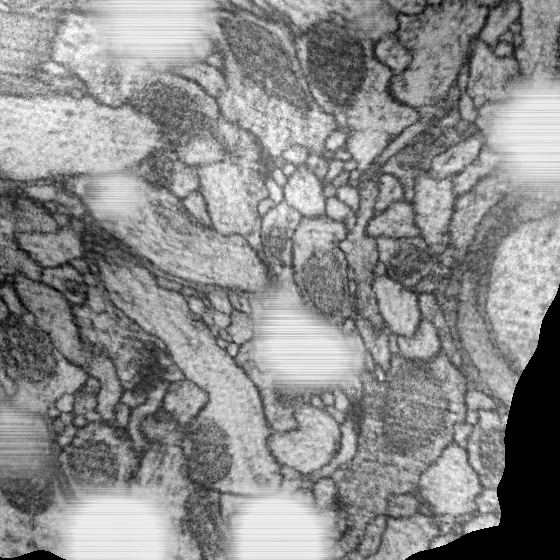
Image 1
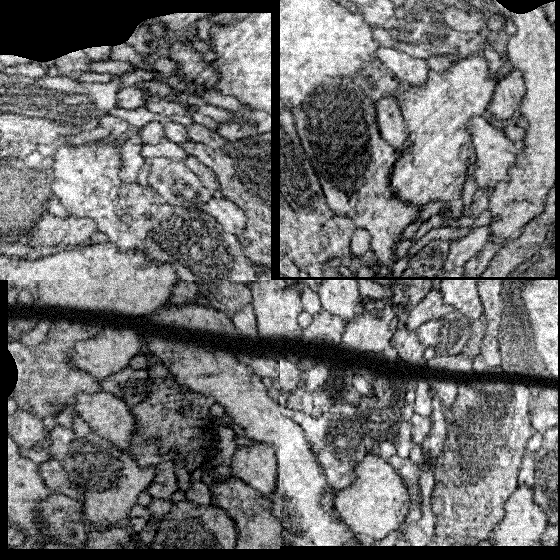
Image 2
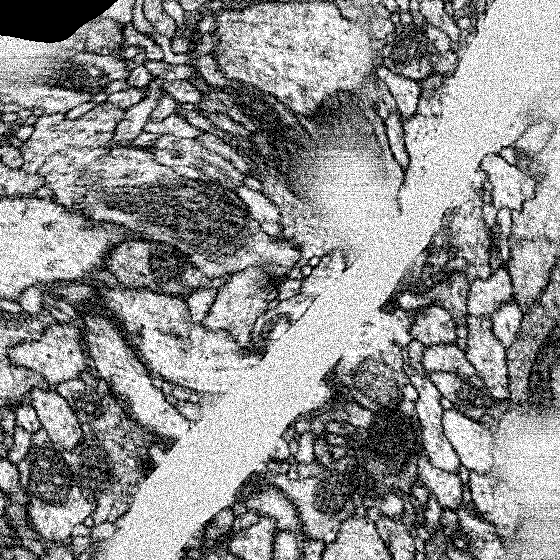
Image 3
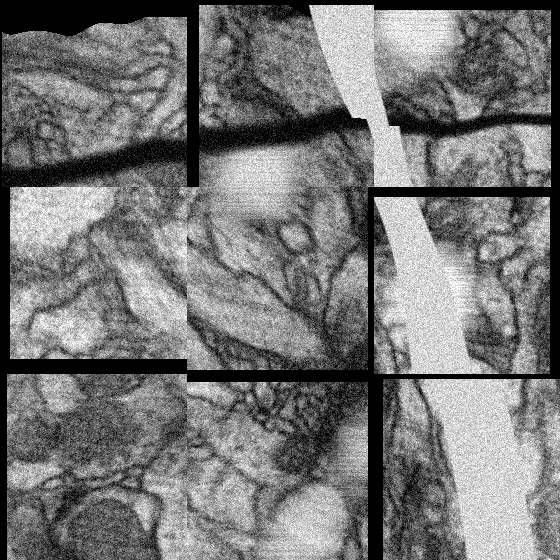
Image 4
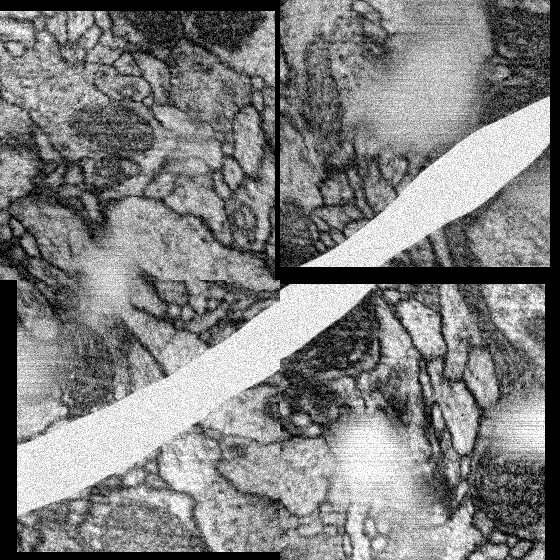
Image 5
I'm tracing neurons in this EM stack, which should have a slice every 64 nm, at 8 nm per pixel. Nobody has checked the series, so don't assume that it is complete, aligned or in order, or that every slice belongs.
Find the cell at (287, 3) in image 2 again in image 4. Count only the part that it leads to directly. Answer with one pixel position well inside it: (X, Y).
(310, 64)

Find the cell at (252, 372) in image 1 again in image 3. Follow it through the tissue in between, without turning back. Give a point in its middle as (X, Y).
(322, 504)

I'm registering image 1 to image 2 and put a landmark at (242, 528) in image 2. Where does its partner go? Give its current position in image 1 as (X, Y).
(150, 455)

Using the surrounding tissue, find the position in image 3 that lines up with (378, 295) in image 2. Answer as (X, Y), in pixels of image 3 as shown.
(395, 315)

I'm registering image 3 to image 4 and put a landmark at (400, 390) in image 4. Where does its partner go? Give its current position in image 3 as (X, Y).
(427, 437)

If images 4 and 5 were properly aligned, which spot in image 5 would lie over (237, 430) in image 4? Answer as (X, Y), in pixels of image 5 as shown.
(187, 356)

